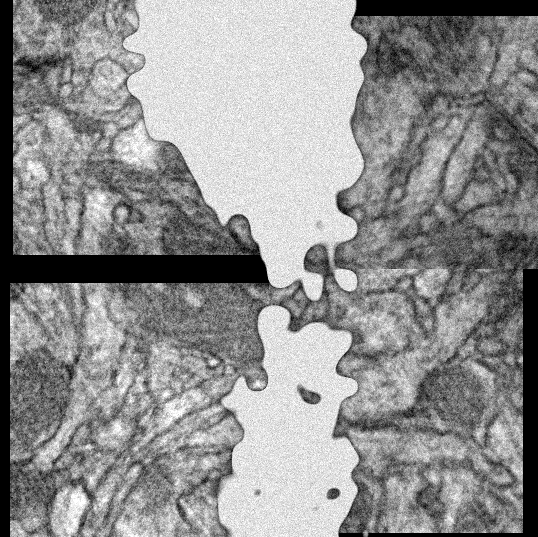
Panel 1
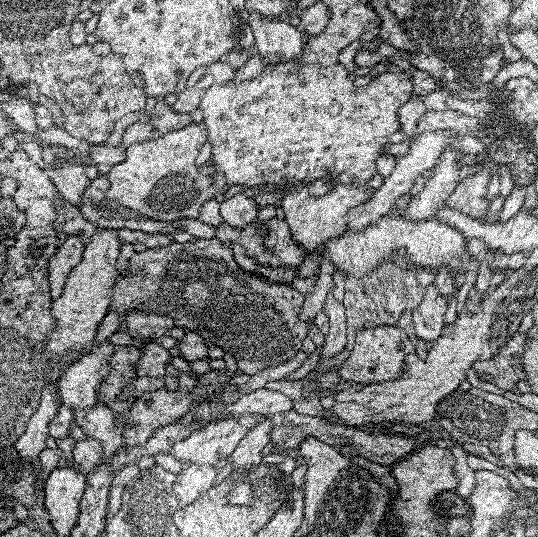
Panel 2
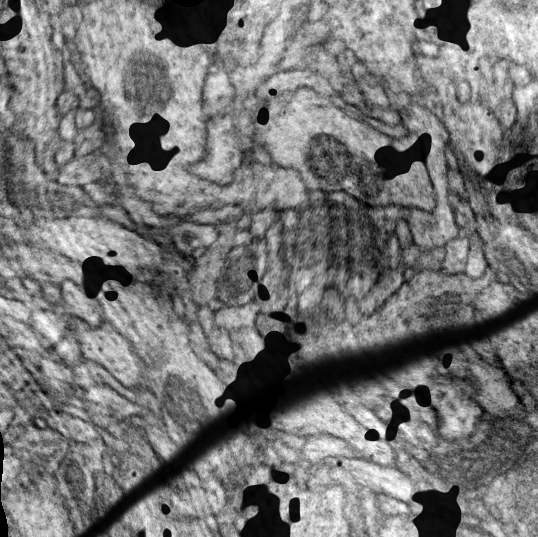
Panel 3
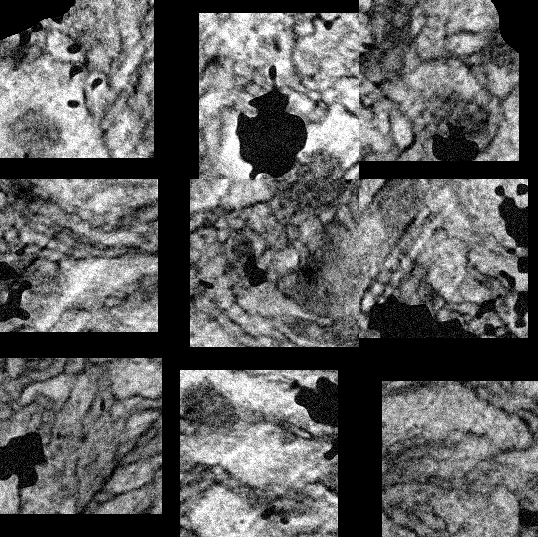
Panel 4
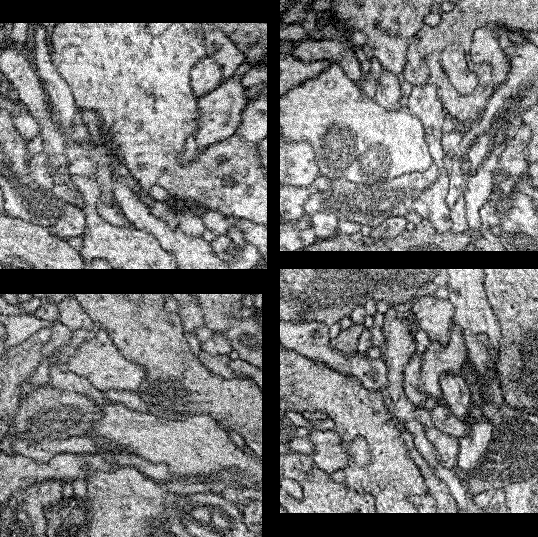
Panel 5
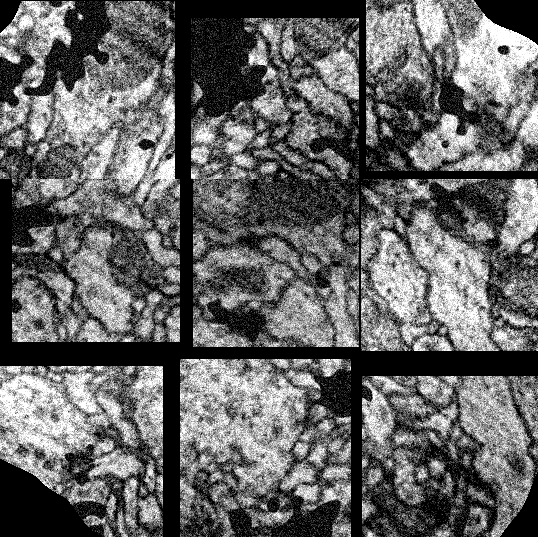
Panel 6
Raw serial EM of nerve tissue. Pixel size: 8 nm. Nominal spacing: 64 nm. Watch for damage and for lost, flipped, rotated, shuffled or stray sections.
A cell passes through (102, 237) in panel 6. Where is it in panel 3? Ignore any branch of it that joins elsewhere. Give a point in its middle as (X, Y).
(303, 130)

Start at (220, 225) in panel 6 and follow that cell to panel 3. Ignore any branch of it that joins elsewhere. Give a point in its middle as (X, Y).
(432, 308)

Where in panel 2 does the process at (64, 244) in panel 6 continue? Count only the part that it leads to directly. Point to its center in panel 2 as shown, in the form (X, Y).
(116, 217)

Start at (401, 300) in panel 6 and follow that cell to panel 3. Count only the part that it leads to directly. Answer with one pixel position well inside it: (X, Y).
(113, 351)

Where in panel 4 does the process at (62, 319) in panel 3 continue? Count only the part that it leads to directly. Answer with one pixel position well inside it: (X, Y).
(81, 400)

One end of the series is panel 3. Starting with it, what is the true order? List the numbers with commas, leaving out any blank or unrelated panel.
3, 4, 5, 1, 2, 6

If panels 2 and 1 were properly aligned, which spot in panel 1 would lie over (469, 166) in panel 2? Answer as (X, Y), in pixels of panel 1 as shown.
(474, 169)

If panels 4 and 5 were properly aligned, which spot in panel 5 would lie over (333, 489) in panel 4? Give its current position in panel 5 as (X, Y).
(244, 515)

